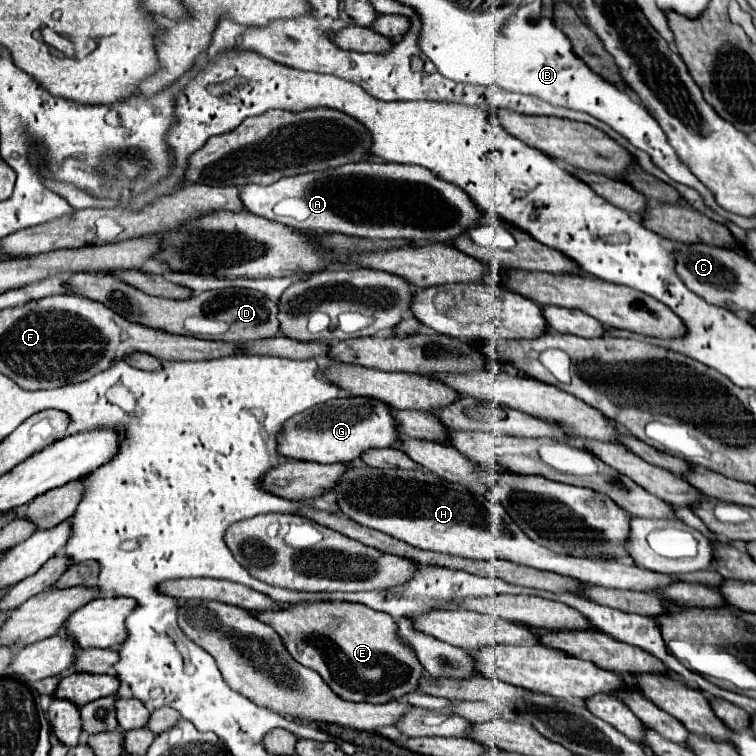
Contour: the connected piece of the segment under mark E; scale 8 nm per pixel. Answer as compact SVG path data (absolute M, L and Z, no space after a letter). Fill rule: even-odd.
M306 601L284 605L280 609L256 613L260 621L270 625L288 653L304 667L314 669L334 693L346 701L388 703L416 691L424 669L420 661L398 641L394 633L396 621L388 613L374 611L360 603L334 601ZM322 645L322 669L320 669Z

